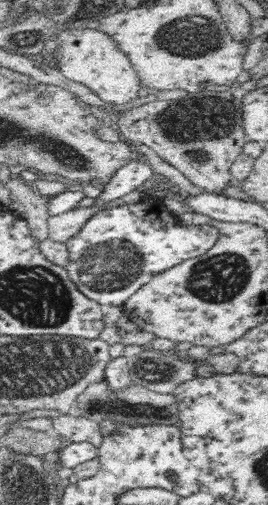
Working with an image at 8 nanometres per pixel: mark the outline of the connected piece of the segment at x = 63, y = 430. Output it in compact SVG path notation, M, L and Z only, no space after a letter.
M74 412L62 413L58 417L50 417L53 432L62 435L72 442L90 442L95 446L101 444L99 422L77 415Z

